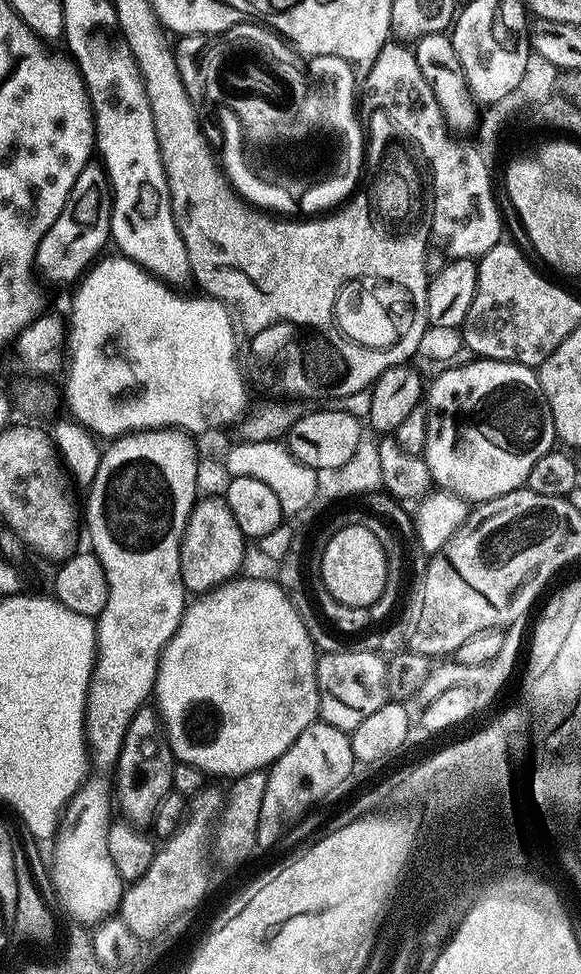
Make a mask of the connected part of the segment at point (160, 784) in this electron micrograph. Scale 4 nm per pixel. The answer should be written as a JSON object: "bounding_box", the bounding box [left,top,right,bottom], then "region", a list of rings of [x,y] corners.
{"bounding_box":[114,706,174,826],"region":[[[145,706],[134,714],[130,726],[126,730],[126,738],[122,742],[121,754],[114,771],[116,792],[114,800],[120,803],[120,812],[125,821],[133,826],[148,824],[156,816],[164,795],[173,791],[172,770],[174,757],[162,735],[158,716],[151,707]]]}

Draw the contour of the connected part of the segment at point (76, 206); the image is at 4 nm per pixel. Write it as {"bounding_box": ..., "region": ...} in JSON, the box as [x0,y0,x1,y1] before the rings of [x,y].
{"bounding_box":[35,162,112,281],"region":[[[89,162],[82,174],[74,178],[74,186],[70,186],[70,194],[58,218],[54,218],[54,226],[46,230],[36,251],[35,267],[39,271],[41,268],[46,275],[53,276],[56,280],[75,281],[103,253],[100,251],[103,250],[104,240],[106,244],[111,231],[112,189],[108,174],[99,163]]]}

